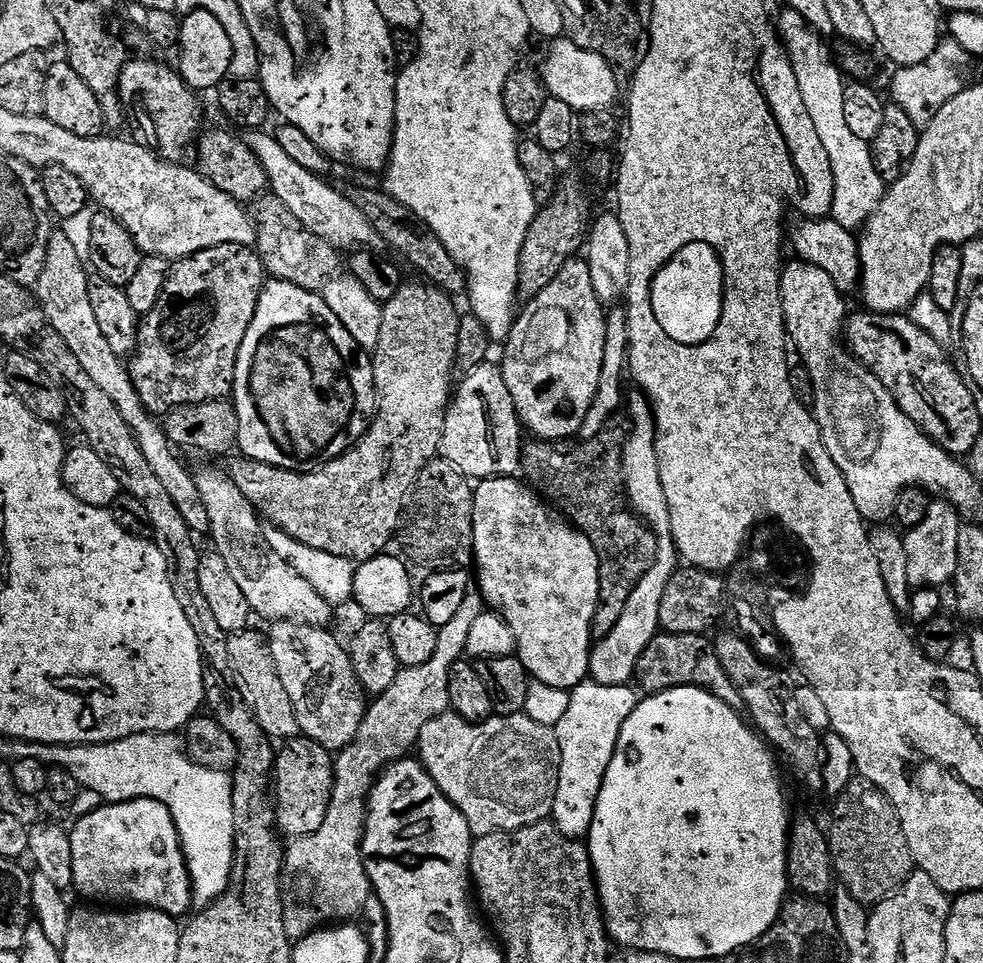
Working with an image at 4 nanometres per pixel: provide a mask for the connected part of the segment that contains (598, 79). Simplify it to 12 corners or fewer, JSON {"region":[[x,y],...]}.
{"region":[[573,40],[551,41],[548,96],[576,113],[612,108],[617,73]]}

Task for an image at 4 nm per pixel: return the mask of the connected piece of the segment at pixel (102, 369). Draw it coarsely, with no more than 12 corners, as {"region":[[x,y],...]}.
{"region":[[63,230],[34,295],[82,370],[118,406],[193,534],[210,514],[195,475],[136,393],[90,307],[85,257]]}

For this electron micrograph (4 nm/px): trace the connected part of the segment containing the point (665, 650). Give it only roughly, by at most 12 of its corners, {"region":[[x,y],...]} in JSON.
{"region":[[707,635],[655,636],[639,691],[701,688],[743,709]]}

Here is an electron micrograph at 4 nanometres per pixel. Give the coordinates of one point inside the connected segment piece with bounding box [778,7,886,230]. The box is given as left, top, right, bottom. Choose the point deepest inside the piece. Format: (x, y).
(858, 189)

